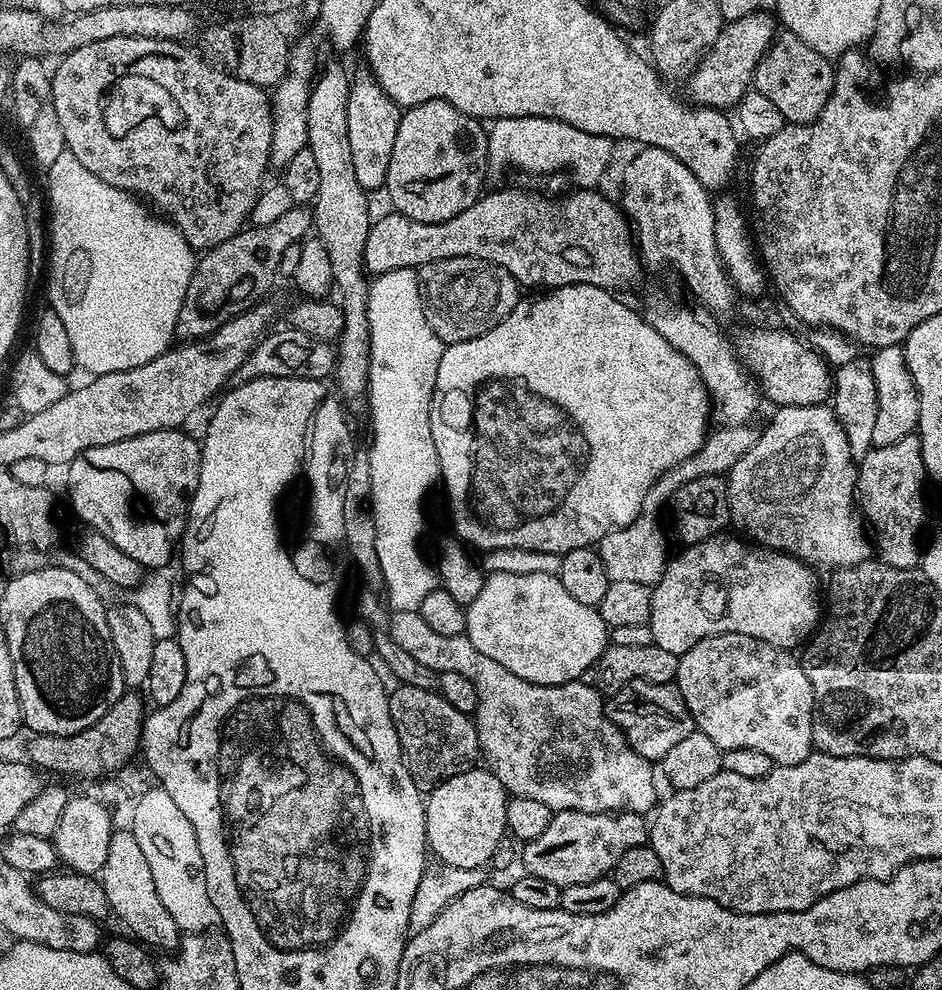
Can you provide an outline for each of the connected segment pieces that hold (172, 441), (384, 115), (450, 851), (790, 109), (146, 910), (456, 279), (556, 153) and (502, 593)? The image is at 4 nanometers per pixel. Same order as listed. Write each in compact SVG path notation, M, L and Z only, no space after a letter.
M167 428L166 430L158 430L150 434L142 434L134 438L126 438L122 442L110 442L110 446L94 446L90 450L86 450L82 455L75 456L72 463L67 465L68 472L68 496L72 499L72 508L85 521L87 527L98 530L102 534L106 534L106 538L110 538L110 542L114 542L114 546L118 546L118 550L122 550L124 554L130 554L130 558L134 558L136 562L144 565L148 570L160 570L163 564L168 564L172 560L172 551L177 551L178 545L181 543L184 528L188 524L188 502L192 499L192 492L200 484L200 449L201 441L196 440L192 436L187 436L184 430L180 428Z
M361 66L357 70L356 76L350 80L350 94L348 95L348 105L346 106L346 122L350 126L350 154L354 157L354 175L358 178L358 183L364 187L364 191L372 194L375 188L383 189L388 183L388 171L390 170L390 154L393 153L395 135L398 134L399 120L402 109L399 104L388 97L386 90L377 84L371 71L367 67Z
M484 766L446 778L446 782L427 793L424 806L431 855L436 855L435 859L441 864L483 869L491 861L497 843L508 832L506 806L509 799L502 782Z
M781 31L766 50L752 74L754 88L770 98L779 109L782 118L790 124L809 124L818 114L832 93L836 70L833 61L827 56L818 54L802 38L792 32Z
M130 830L113 831L110 838L110 850L106 850L106 862L98 874L100 884L106 890L108 907L113 917L117 916L125 924L127 931L135 939L149 949L180 947L182 933L170 910L158 898L158 890L154 890L154 874L150 874L150 865L146 862L146 854L142 854L142 846L138 846L138 838Z
M473 256L430 262L419 268L418 275L426 322L430 322L430 330L438 334L445 346L466 342L486 334L486 330L494 330L494 326L514 310L516 301L522 296L516 280L502 265Z
M515 116L493 121L487 129L487 160L491 175L502 173L505 168L516 168L532 174L548 174L560 169L570 168L575 185L579 188L597 189L612 160L614 142L607 136L590 135L577 127L570 126L560 119L542 118L541 116Z
M490 572L484 577L484 585L479 591L478 596L472 602L466 605L464 613L466 618L466 626L464 631L470 642L474 644L474 649L478 653L484 654L491 661L498 662L504 666L506 670L510 670L512 674L518 675L520 679L525 679L526 682L536 684L569 684L572 680L580 680L583 677L583 672L593 667L600 655L604 653L604 649L610 643L610 629L606 622L602 622L602 614L599 607L591 608L585 606L582 602L577 602L576 599L569 594L566 586L562 586L559 575L551 576L550 574L506 574L505 572Z

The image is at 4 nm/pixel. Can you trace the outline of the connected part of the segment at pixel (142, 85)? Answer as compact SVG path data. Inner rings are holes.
M90 42L90 46L82 46L70 55L63 57L57 63L60 65L54 68L51 73L52 95L50 105L58 114L67 151L72 152L74 158L78 158L78 162L82 162L82 166L86 166L86 170L90 170L90 174L102 178L102 182L110 182L110 186L121 188L124 192L130 192L141 201L151 205L163 219L173 224L184 235L186 242L193 250L207 250L226 242L226 238L234 238L234 234L238 234L240 229L249 223L249 216L255 200L266 184L264 175L267 174L268 170L270 171L272 101L269 93L250 82L239 80L231 72L221 70L217 65L205 60L197 49L195 52L194 49L188 48L189 45L184 42L174 48L174 56L178 58L178 62L176 60L170 64L166 62L166 66L172 66L172 68L156 68L156 70L130 68L130 62L128 64L126 62L104 62L110 58L108 56L110 50L116 50L114 46L118 48L116 42ZM138 72L142 74L142 80L130 76L130 74L138 74Z

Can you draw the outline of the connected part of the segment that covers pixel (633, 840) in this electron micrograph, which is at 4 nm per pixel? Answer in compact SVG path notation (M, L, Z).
M566 810L555 813L546 831L523 845L523 871L534 878L546 878L546 882L554 882L561 888L574 886L574 882L594 882L608 876L614 862L618 862L626 850L648 844L649 840L649 825L639 812L586 814Z

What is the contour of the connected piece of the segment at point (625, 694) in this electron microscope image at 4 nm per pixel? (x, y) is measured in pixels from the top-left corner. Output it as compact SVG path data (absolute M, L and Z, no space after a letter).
M640 682L635 687L625 686L613 691L607 697L604 713L624 733L629 746L639 756L653 762L659 762L676 743L686 738L686 734L694 731L690 710L686 710L686 702L672 684Z

